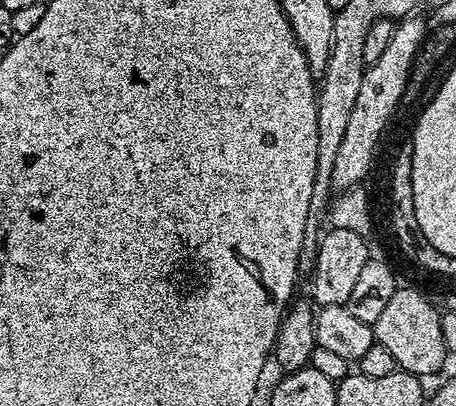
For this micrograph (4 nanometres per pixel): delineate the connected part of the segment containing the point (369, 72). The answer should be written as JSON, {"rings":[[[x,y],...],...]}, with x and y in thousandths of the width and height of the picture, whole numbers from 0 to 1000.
{"rings":[[[884,44],[866,62],[866,81],[853,94],[853,113],[844,113],[844,133],[827,143],[827,153],[803,160],[792,222],[783,232],[783,251],[774,259],[774,281],[765,281],[759,308],[757,340],[739,367],[739,392],[730,397],[726,461],[735,468],[759,468],[798,451],[805,421],[822,394],[822,362],[884,236],[884,224],[897,209],[901,170],[910,155],[910,135],[928,111],[928,94],[936,86],[939,62],[928,62],[919,44]]]}

